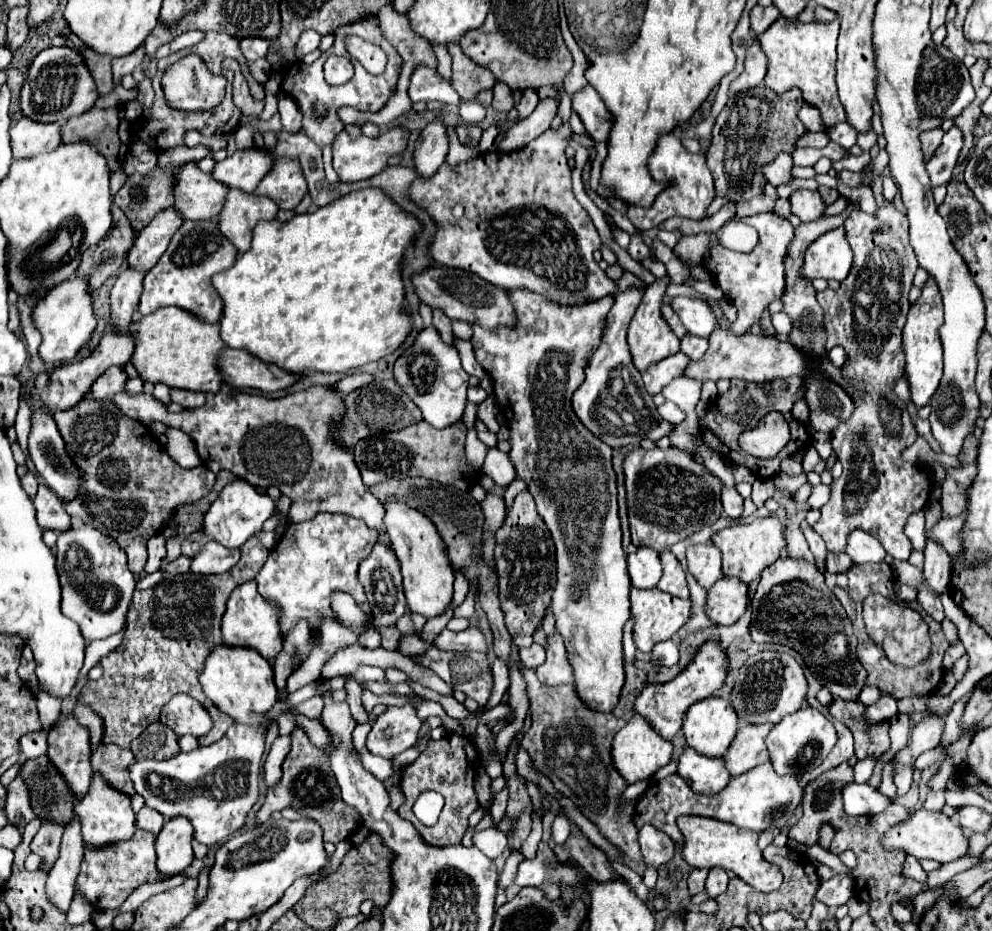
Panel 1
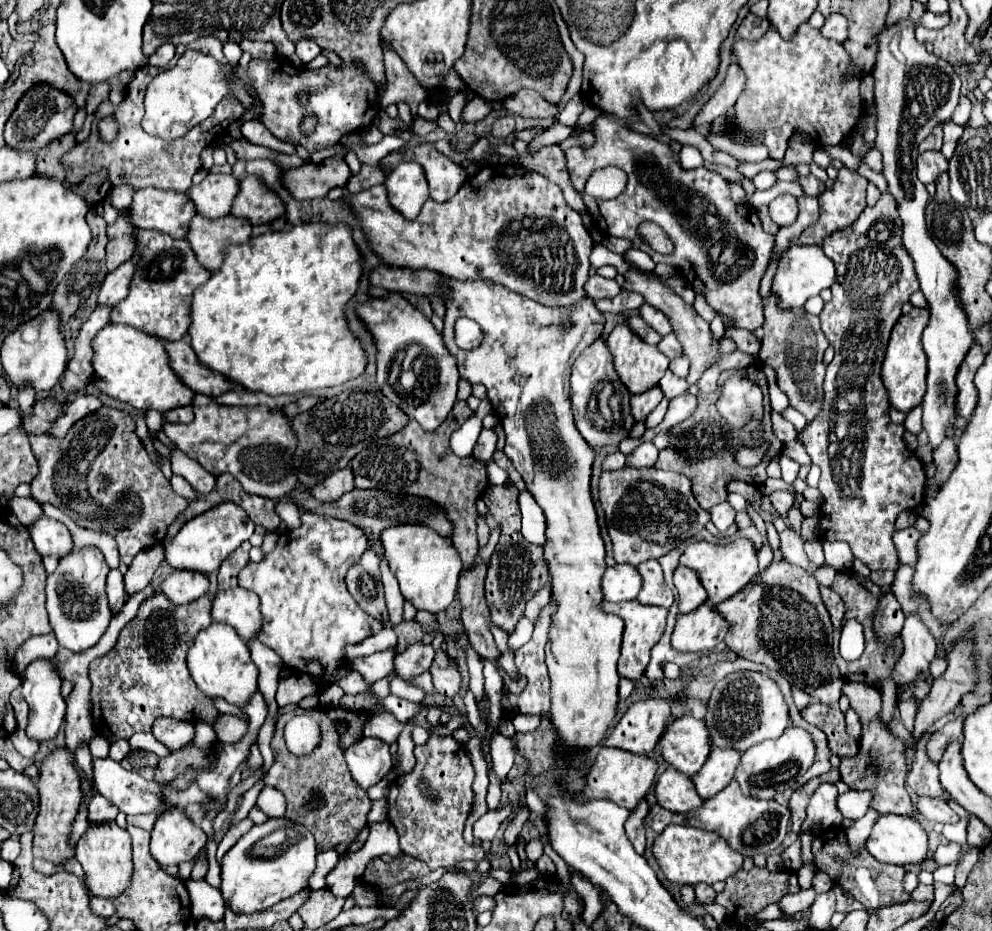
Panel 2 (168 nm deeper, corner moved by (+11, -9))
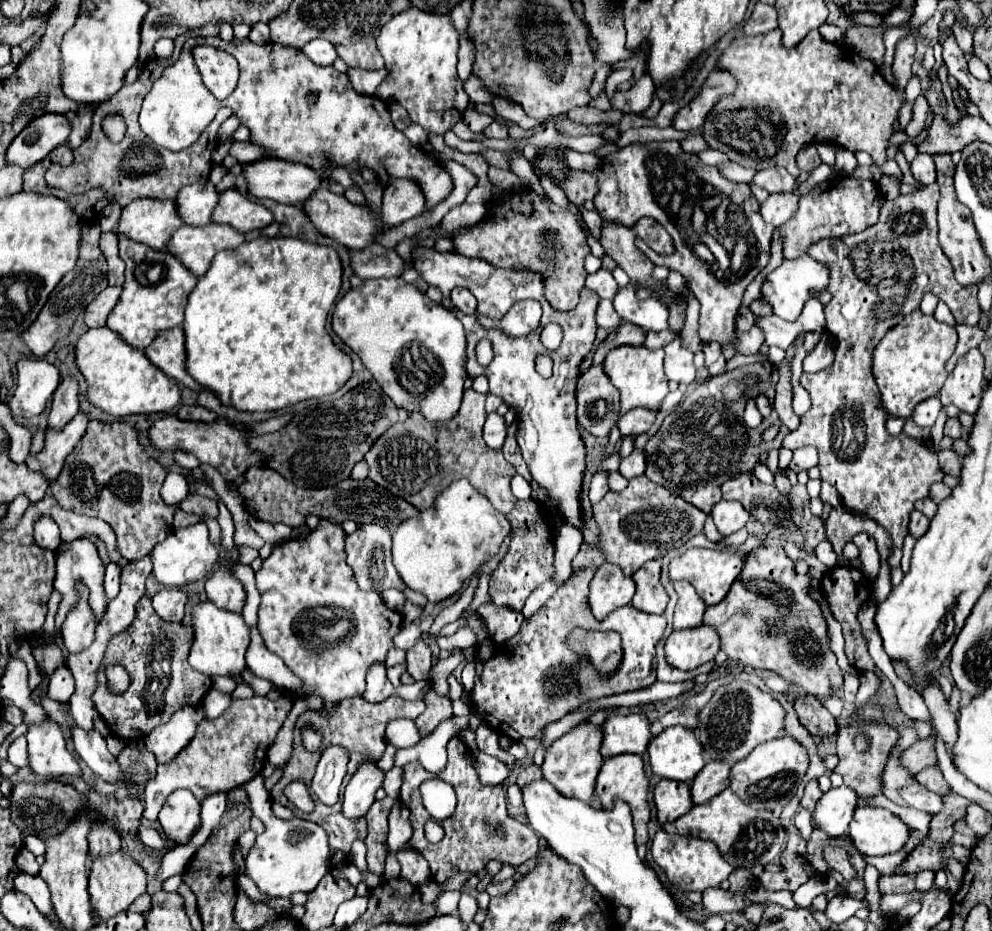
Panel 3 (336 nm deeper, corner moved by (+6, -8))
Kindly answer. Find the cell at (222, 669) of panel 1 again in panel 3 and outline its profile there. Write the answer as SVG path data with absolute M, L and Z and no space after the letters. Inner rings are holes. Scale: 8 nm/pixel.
M198 601L192 611L192 627L194 627L194 641L190 647L188 663L206 673L206 675L234 675L240 673L246 667L246 651L250 647L250 629L244 623L240 613L232 613L220 607L214 607L214 603Z

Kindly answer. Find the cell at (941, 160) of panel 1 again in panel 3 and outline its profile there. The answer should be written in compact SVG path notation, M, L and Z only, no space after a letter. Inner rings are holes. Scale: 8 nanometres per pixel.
M920 153L920 155L910 163L910 171L912 171L914 179L920 181L920 183L924 183L924 185L936 181L936 167L934 167L932 155L928 155L928 153Z

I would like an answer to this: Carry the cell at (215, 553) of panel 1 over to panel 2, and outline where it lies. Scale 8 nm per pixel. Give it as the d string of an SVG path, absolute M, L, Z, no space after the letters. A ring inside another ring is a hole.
M173 572L163 584L161 592L173 600L173 604L187 604L207 594L209 576L201 576L201 572Z

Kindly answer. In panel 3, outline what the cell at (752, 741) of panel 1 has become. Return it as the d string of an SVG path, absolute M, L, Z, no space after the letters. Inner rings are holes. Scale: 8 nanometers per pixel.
M710 761L704 765L704 769L694 777L690 787L690 797L694 805L706 803L708 799L716 797L728 787L728 773L730 765L722 761Z

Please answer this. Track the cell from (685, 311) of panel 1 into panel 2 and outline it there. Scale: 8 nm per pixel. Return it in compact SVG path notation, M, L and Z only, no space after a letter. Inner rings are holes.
M643 304L643 306L639 308L639 312L641 312L643 320L645 320L647 324L651 324L651 326L661 334L661 336L673 332L673 328L671 328L671 324L669 324L669 318L667 318L661 310L653 308L651 304Z

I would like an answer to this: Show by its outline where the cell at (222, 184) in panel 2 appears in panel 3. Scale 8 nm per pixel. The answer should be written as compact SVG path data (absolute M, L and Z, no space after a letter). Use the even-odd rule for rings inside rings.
M210 181L186 185L176 195L178 215L186 225L192 227L208 225L216 203L218 203L218 193L214 191L214 185Z

